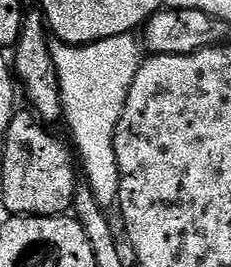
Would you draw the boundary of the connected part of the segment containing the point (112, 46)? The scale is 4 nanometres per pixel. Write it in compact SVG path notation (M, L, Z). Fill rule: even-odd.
M129 33L88 45L55 43L51 47L63 104L62 120L67 121L67 129L71 132L70 140L82 176L83 173L87 176L84 177L85 184L93 191L97 203L104 207L114 205L119 200L121 175L115 154L115 132L129 95L129 87L133 87L133 75L137 75L139 70L139 49L141 53L140 42Z

